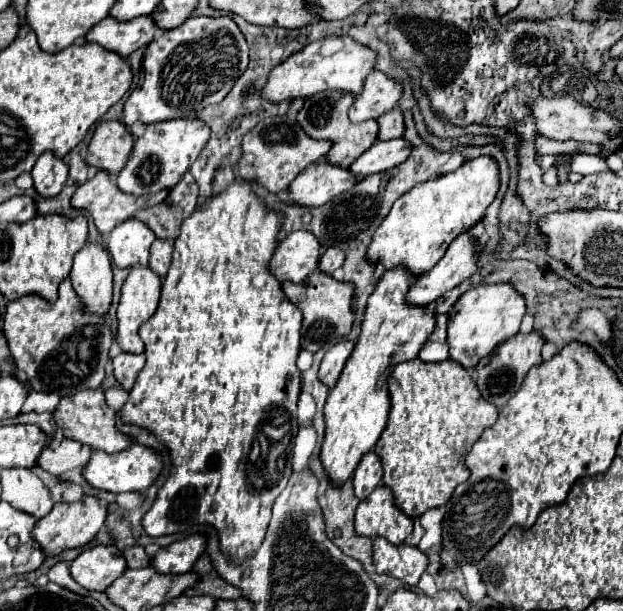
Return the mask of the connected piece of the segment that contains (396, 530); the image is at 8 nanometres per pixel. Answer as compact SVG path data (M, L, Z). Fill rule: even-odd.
M380 485L356 509L356 533L362 537L384 537L392 545L404 543L412 533L412 519L396 505L390 489Z

